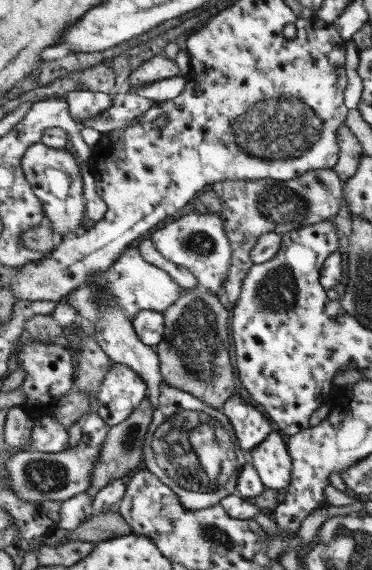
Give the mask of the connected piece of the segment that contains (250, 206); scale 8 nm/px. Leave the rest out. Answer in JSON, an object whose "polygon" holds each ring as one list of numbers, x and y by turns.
{"polygon":[[334,168,306,171,299,178,283,181,263,178,215,182,212,188,223,200,223,221,234,248,230,277,227,278,225,290,222,292,223,295,227,295,231,306,239,303,244,281,254,266,251,252,255,249,259,238,267,233,285,236,301,227,331,219,343,206,343,196,345,196,345,181]]}

